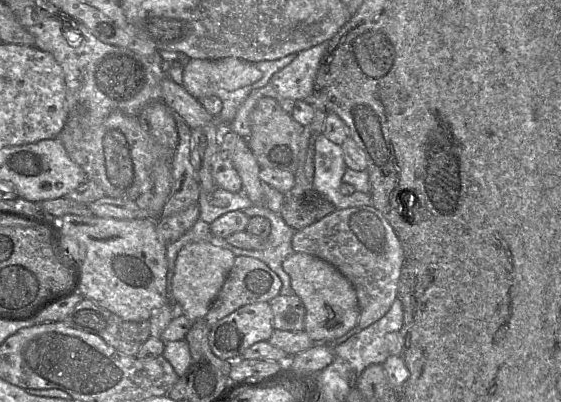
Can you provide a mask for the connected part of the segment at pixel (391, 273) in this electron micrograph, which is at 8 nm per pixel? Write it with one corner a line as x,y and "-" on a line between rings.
374,206
336,209
312,225
296,231
292,238
294,252
306,253
333,265
354,287
361,330
381,319
397,298
405,254
394,229

